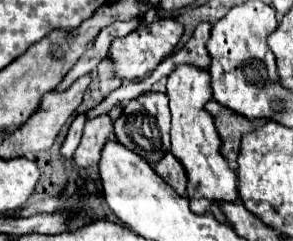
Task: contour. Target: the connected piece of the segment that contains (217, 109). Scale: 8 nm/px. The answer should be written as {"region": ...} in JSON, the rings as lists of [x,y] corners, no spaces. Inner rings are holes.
{"region":[[[208,101],[206,103],[206,111],[214,117],[214,125],[216,125],[216,131],[222,139],[222,149],[220,153],[230,161],[234,163],[238,159],[238,151],[240,151],[240,139],[244,133],[250,133],[250,131],[256,131],[260,127],[266,125],[266,119],[248,119],[240,113],[234,113],[232,109],[226,109],[224,105],[218,105],[216,101]]]}

